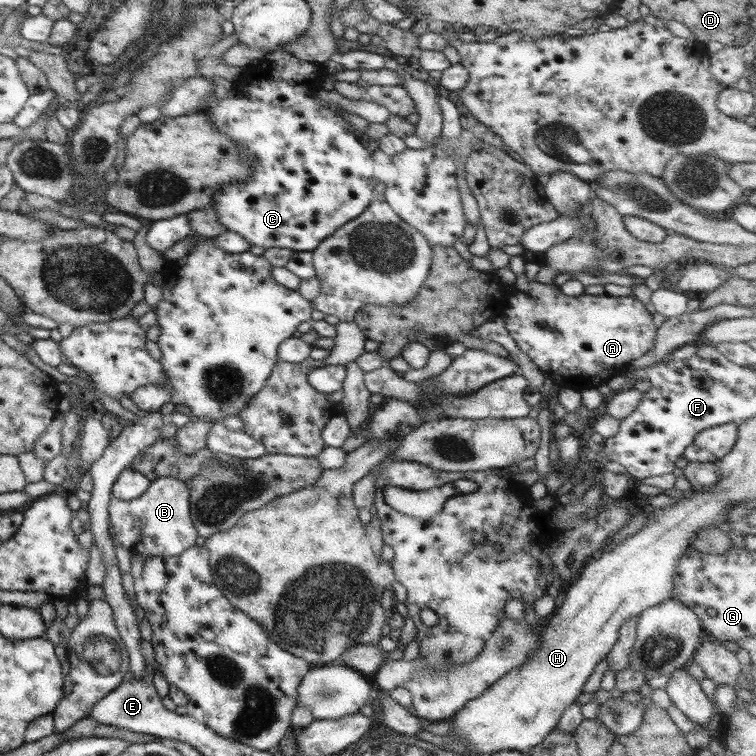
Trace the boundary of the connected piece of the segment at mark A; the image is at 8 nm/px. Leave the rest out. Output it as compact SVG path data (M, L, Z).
M521 276L515 280L512 291L507 295L507 305L504 308L503 312L503 325L505 325L505 331L511 340L515 342L515 344L519 347L519 350L523 351L523 354L543 372L545 377L549 377L549 380L555 384L557 390L561 389L573 389L575 392L580 393L581 391L596 388L601 384L607 384L607 381L612 376L617 376L623 374L623 372L627 369L629 362L635 360L635 358L639 358L646 353L646 351L651 351L653 348L653 342L655 342L655 332L656 327L651 319L652 315L645 310L644 305L633 295L623 295L622 297L612 297L609 295L599 295L599 296L589 296L589 294L583 294L576 297L569 297L563 295L559 286L551 284L543 284L533 281L523 280Z

